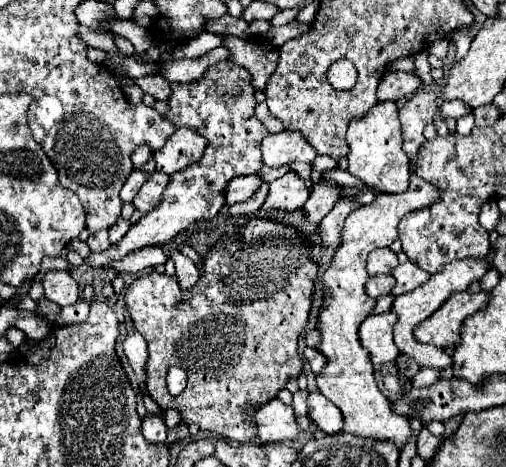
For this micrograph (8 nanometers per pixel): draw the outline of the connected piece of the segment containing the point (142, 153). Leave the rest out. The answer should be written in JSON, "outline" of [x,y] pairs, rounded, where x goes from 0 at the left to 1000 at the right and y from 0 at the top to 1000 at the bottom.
{"outline":[[[273,313],[265,325],[261,325],[261,347],[265,355],[281,355],[292,347],[292,338],[300,334],[300,321],[292,313]]]}

